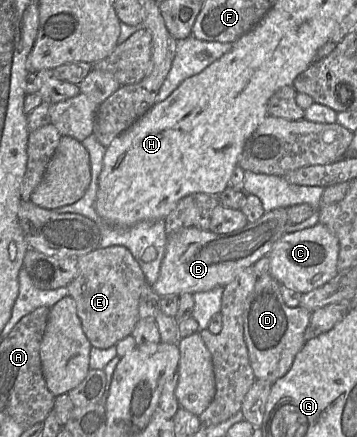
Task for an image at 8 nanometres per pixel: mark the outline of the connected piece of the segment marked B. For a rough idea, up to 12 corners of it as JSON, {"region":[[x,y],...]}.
{"region":[[288,207],[230,233],[167,235],[153,290],[225,287],[285,234]]}

